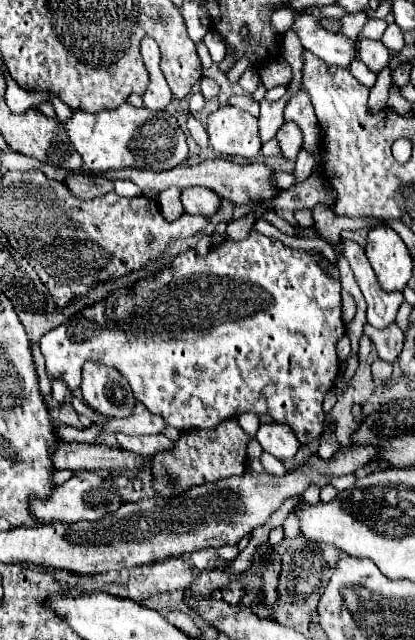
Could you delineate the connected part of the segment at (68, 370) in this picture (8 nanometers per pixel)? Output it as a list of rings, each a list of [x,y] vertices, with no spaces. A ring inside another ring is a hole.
[[[252,230],[246,240],[232,242],[228,238],[216,242],[206,256],[198,256],[194,248],[188,248],[180,252],[164,270],[158,274],[138,280],[132,286],[126,288],[116,288],[110,296],[106,296],[100,302],[94,302],[92,306],[86,306],[84,310],[72,314],[64,324],[58,328],[50,330],[40,338],[40,350],[46,358],[46,370],[50,378],[62,378],[68,388],[74,392],[80,388],[80,376],[82,376],[82,366],[86,360],[96,360],[96,364],[108,364],[108,368],[116,368],[130,384],[134,398],[144,404],[152,414],[162,416],[170,426],[178,430],[198,430],[198,428],[214,428],[226,418],[234,418],[242,412],[252,412],[252,414],[268,414],[274,422],[278,424],[288,424],[298,438],[300,444],[310,444],[312,440],[320,438],[324,432],[324,410],[322,402],[324,396],[330,392],[334,386],[334,378],[338,376],[340,360],[336,354],[336,344],[338,340],[346,334],[344,322],[342,322],[342,296],[340,296],[340,282],[330,278],[326,268],[318,264],[312,252],[298,250],[286,246],[278,238],[268,238]]]

